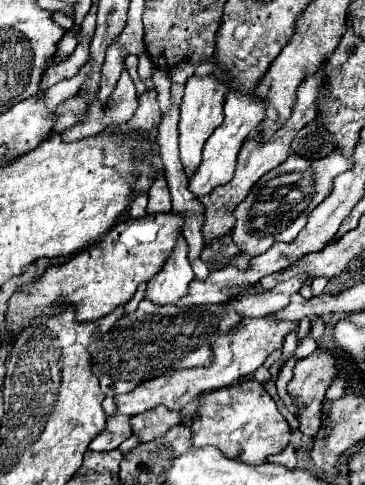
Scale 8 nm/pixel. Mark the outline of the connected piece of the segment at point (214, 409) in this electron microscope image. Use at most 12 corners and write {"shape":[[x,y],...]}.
{"shape":[[256,380],[202,394],[194,446],[262,464],[290,444]]}

